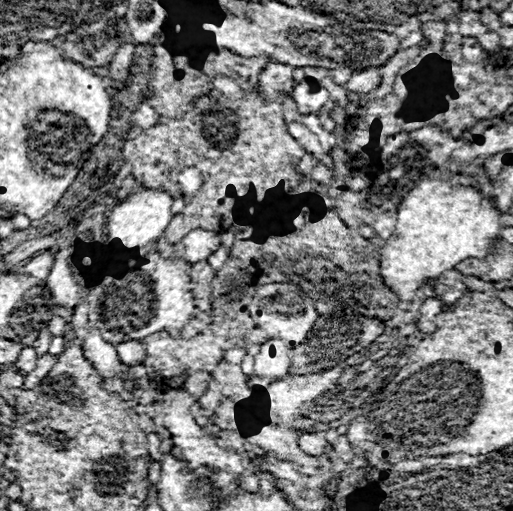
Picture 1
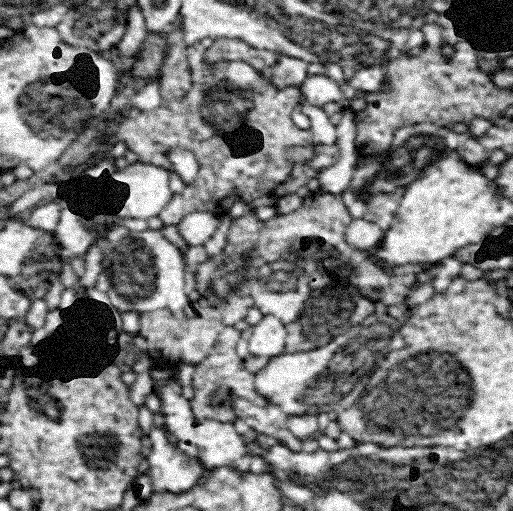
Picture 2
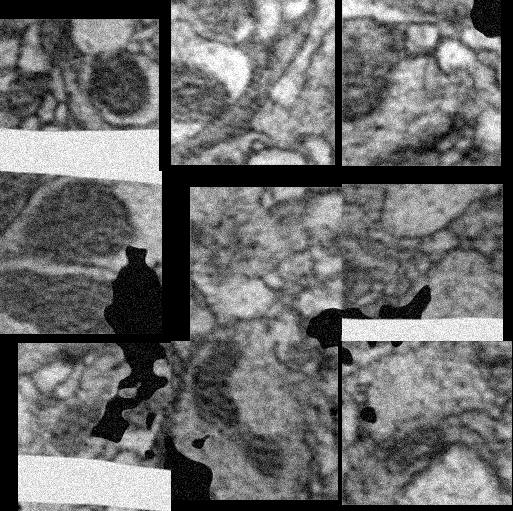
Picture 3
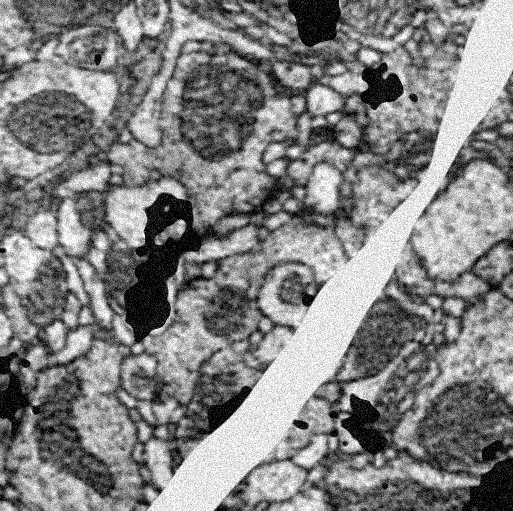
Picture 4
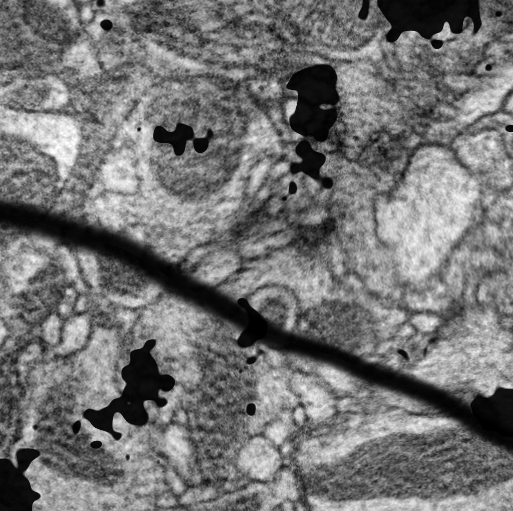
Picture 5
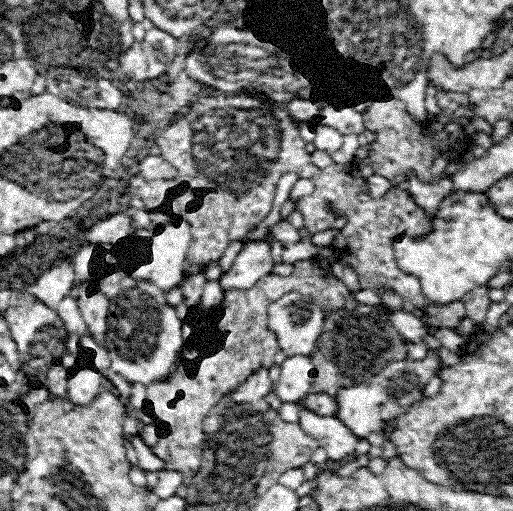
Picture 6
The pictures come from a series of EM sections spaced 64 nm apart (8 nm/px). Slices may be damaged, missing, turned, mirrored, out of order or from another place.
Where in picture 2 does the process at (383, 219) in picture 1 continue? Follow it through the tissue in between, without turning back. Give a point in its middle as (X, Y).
(380, 209)

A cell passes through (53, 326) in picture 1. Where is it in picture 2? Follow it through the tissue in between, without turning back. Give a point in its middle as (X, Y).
(68, 276)

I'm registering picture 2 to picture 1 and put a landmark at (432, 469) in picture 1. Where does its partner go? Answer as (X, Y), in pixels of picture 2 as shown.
(420, 461)

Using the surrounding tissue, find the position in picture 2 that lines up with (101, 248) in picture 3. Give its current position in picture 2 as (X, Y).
(446, 424)

